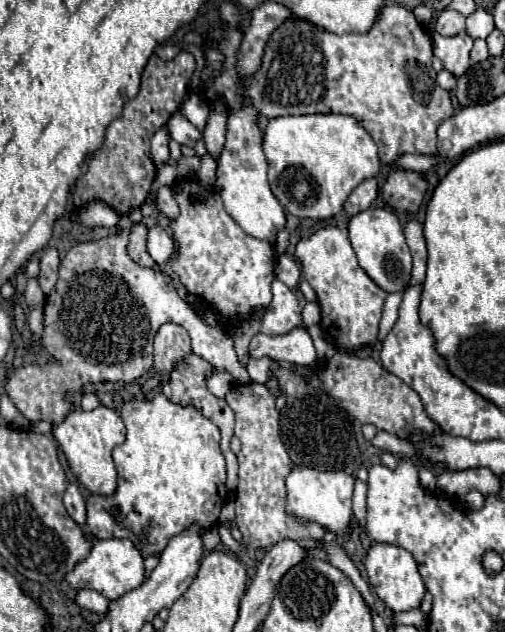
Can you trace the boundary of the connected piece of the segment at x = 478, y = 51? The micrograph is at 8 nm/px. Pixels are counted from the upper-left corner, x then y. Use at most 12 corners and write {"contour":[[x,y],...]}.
{"contour":[[475,40],[470,52],[472,64],[487,58],[485,40]]}

